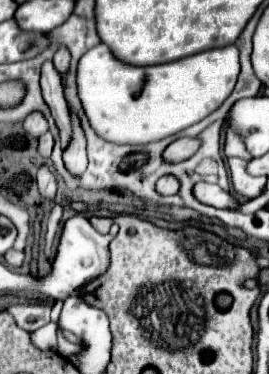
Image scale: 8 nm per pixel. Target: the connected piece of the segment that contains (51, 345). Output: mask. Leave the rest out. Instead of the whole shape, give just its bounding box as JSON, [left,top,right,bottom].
[32,322,58,350]

